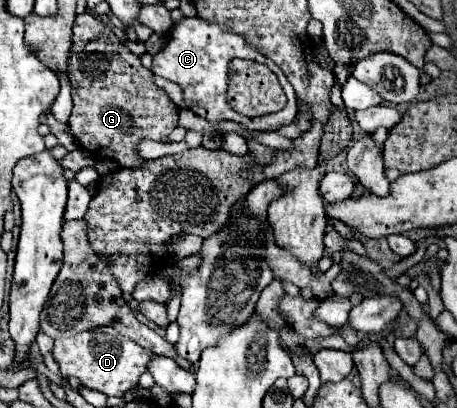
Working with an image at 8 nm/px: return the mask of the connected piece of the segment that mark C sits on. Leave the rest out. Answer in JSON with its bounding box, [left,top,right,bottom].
[153,18,297,130]

